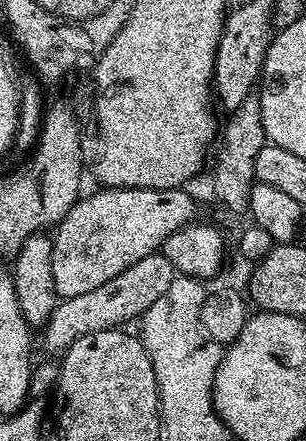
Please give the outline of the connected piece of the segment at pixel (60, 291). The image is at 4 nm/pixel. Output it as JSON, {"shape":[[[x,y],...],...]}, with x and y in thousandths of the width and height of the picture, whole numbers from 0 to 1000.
{"shape":[[[333,424],[330,435],[304,435],[268,442],[248,467],[206,492],[199,506],[183,510],[180,524],[170,528],[173,574],[167,576],[167,621],[180,621],[180,658],[199,680],[219,676],[258,676],[258,667],[288,667],[297,658],[324,658],[324,649],[337,649],[363,630],[376,630],[389,621],[402,621],[402,612],[415,612],[415,603],[441,603],[441,594],[454,594],[454,585],[480,585],[493,574],[516,569],[546,540],[559,540],[559,531],[572,531],[572,522],[608,517],[614,508],[634,506],[644,481],[644,463],[624,447],[605,438],[601,424],[585,426],[346,426]]]}

